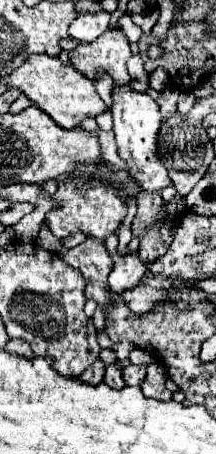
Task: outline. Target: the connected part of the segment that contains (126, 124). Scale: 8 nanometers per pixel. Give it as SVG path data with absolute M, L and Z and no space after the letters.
M128 86L114 88L112 116L114 116L114 134L116 134L118 156L128 164L130 178L136 180L144 192L160 192L164 188L170 188L172 180L168 176L166 166L162 164L162 160L158 156L158 130L160 130L160 122L162 122L158 104L148 94L134 92Z

